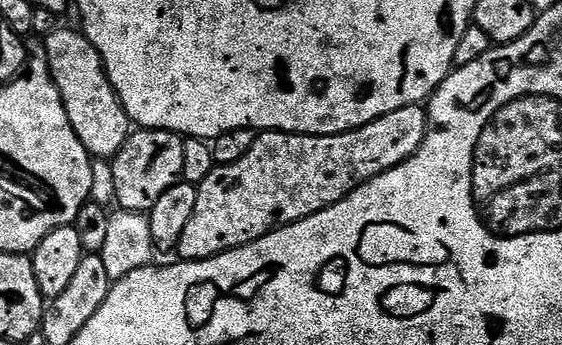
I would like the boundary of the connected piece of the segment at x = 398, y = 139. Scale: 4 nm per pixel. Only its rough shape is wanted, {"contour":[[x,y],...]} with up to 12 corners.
{"contour":[[260,131],[196,188],[174,251],[209,259],[342,201],[428,135],[356,131]]}

